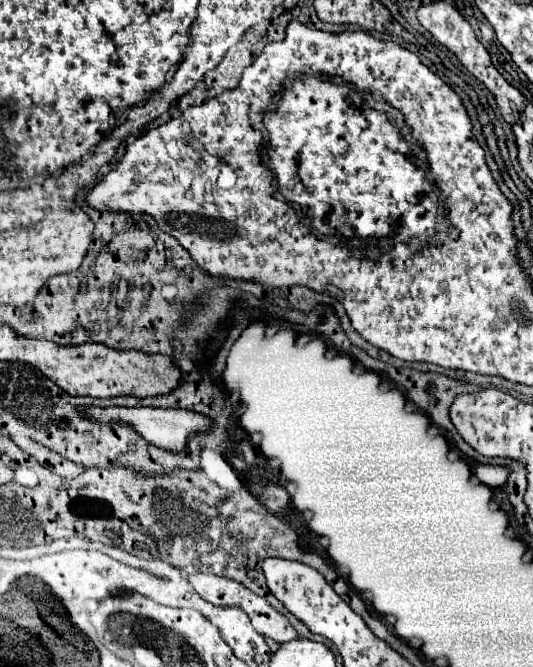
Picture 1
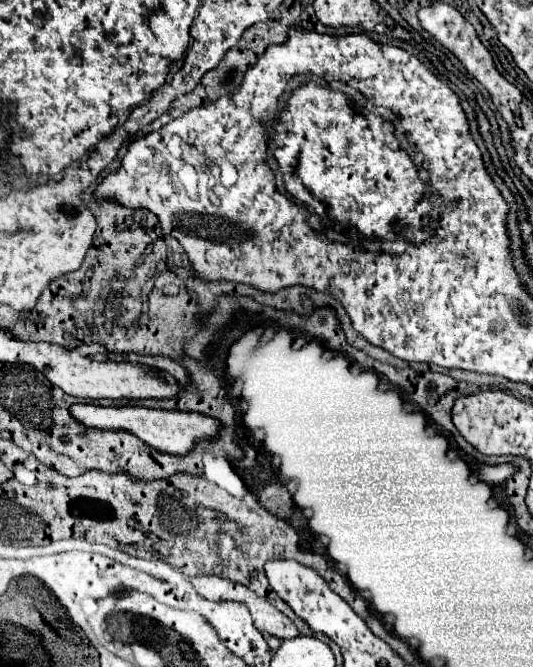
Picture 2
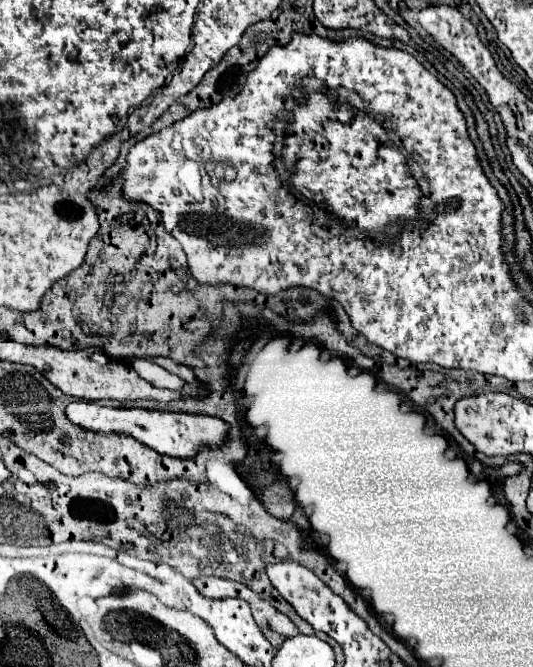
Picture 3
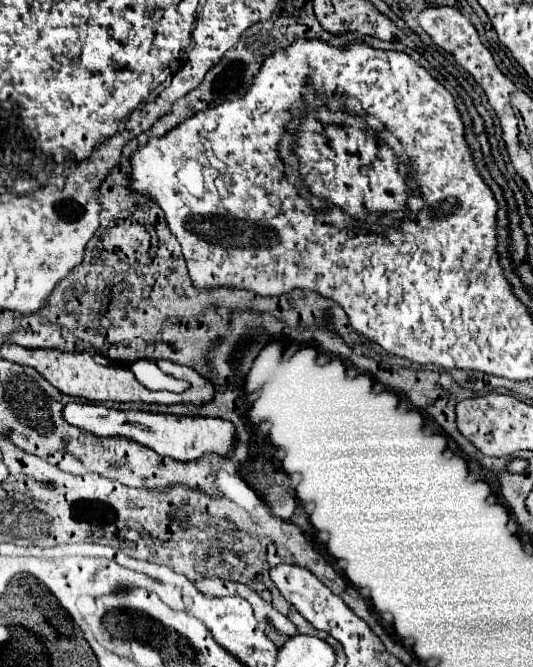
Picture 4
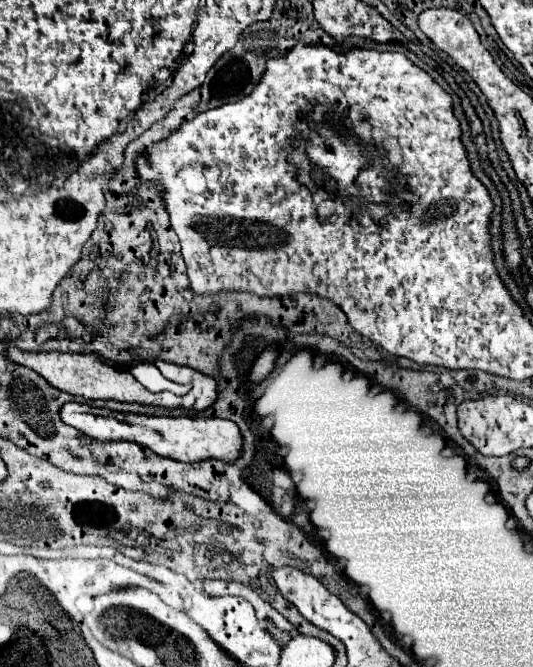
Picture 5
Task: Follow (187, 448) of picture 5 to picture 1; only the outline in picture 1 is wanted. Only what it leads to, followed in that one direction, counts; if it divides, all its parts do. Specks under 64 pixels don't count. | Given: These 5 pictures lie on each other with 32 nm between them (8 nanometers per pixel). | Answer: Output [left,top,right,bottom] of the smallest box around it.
[86,408,212,452]

